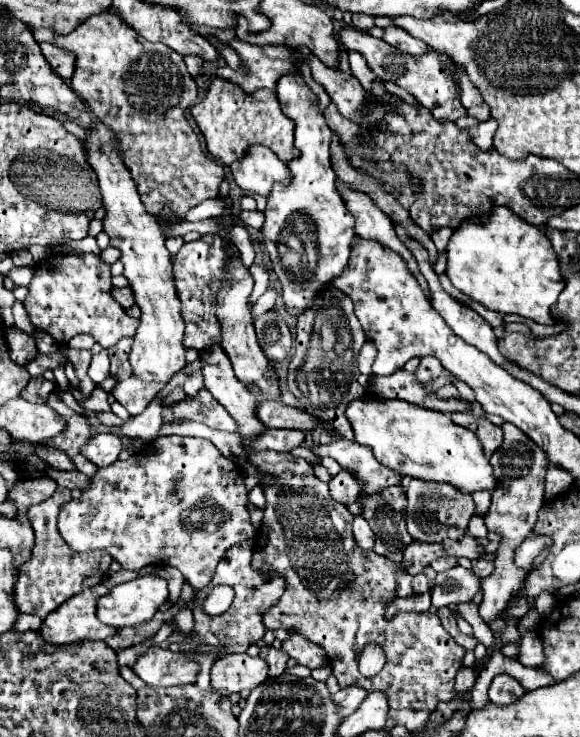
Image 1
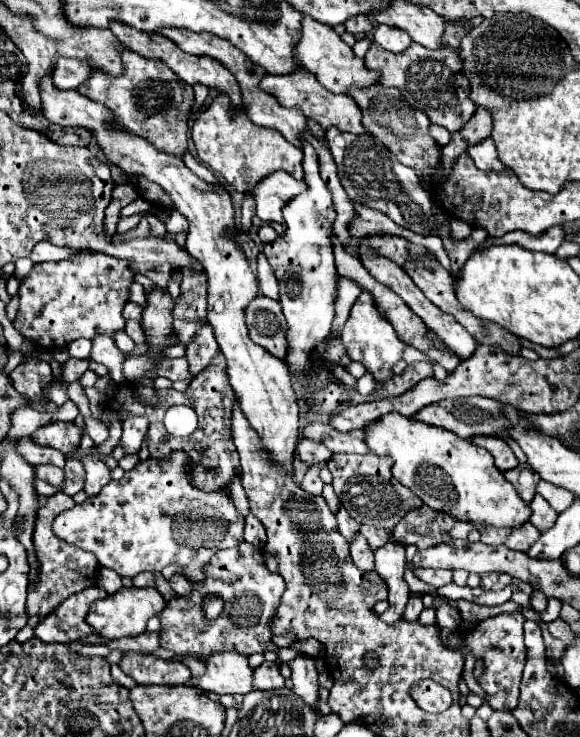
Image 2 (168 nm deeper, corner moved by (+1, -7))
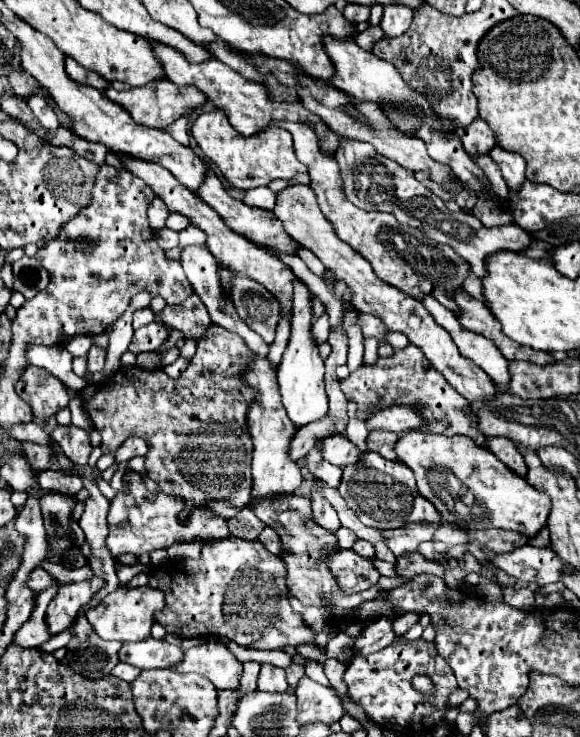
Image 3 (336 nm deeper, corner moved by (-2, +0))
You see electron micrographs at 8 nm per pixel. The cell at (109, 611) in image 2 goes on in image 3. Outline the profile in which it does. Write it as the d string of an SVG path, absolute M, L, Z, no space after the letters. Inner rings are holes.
M120 586L116 592L108 594L104 602L86 612L88 622L92 624L94 632L104 640L118 640L118 642L140 642L150 638L150 628L154 624L154 614L164 608L164 594L156 588L142 586L142 588L124 588Z

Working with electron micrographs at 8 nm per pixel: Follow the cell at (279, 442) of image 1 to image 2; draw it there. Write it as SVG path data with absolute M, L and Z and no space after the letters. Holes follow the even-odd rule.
M301 439L299 445L297 445L297 457L301 461L305 461L307 465L311 465L311 463L329 461L333 457L333 453L325 445L321 445L321 443L315 443L311 439Z

